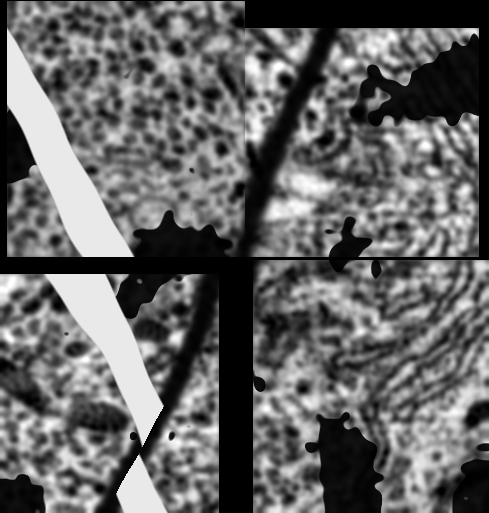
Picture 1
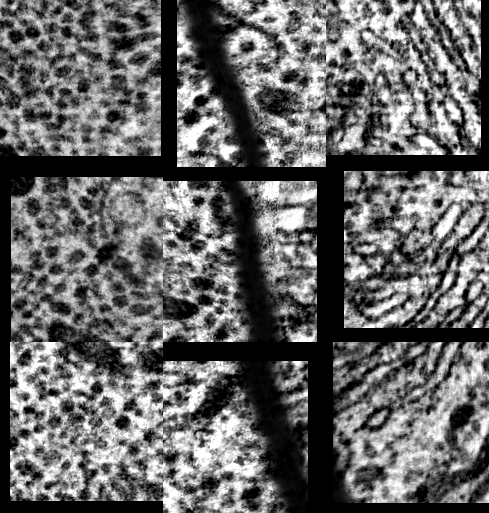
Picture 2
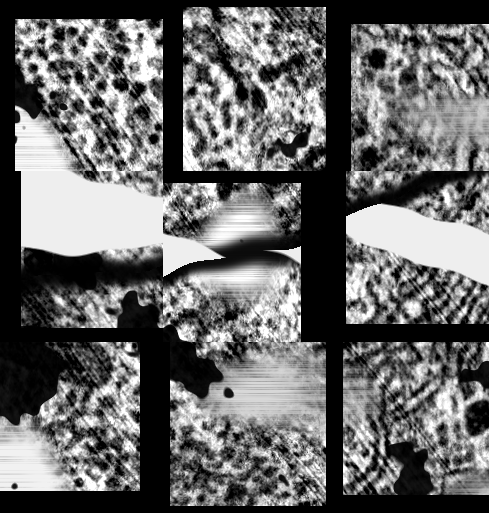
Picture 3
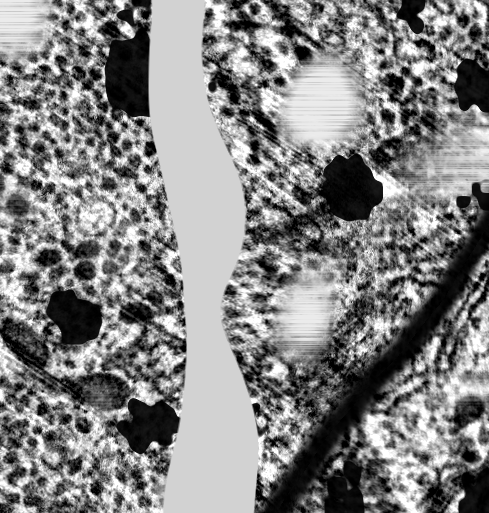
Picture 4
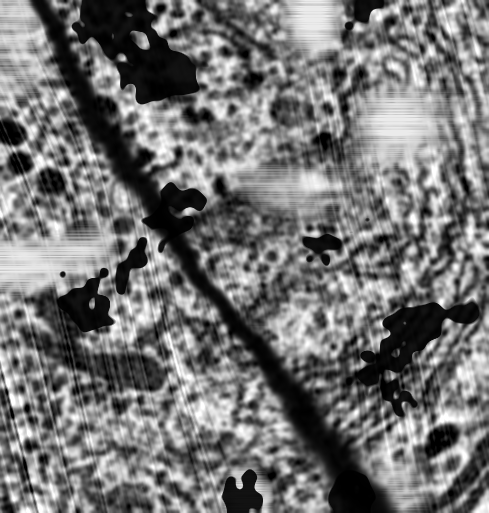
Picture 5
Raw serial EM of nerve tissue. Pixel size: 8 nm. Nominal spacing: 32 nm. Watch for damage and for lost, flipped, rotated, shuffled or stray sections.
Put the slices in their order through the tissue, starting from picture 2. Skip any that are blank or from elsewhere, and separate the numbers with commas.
2, 1, 4, 5, 3

